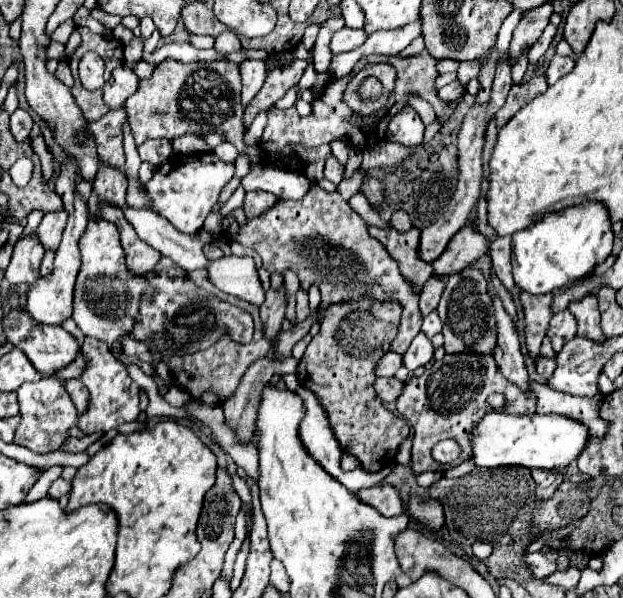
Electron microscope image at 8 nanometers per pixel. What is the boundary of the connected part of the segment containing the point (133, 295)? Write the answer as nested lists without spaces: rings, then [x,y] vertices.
[[[105,218],[91,220],[79,240],[81,250],[81,270],[75,282],[75,298],[73,298],[73,320],[79,330],[95,340],[109,344],[111,354],[121,358],[121,338],[131,336],[133,324],[139,316],[141,296],[145,288],[149,288],[147,276],[137,276],[129,272],[125,262],[125,250],[119,242],[117,226]]]

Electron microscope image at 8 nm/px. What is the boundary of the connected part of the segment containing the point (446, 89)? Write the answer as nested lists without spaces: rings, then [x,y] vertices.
[[[455,80],[455,82],[451,82],[451,84],[447,84],[447,86],[443,86],[439,90],[439,98],[443,98],[443,100],[459,100],[459,98],[463,98],[465,90],[467,90],[467,86]]]

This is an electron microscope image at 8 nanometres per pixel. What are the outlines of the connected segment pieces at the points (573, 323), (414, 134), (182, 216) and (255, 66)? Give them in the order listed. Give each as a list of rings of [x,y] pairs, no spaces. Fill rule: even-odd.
[[[561,310],[553,316],[549,336],[555,352],[559,352],[567,340],[573,340],[577,336],[577,320],[573,320],[573,314],[569,310]]]
[[[405,106],[399,114],[395,114],[391,118],[387,138],[393,142],[407,144],[407,146],[417,146],[423,140],[423,130],[425,130],[425,126],[423,126],[419,114],[411,106]]]
[[[215,154],[173,156],[169,162],[155,170],[145,188],[149,198],[153,200],[153,210],[157,214],[165,216],[181,232],[199,232],[199,226],[203,226],[203,220],[217,202],[219,192],[233,176],[235,164],[221,162]]]
[[[243,60],[239,64],[239,70],[241,70],[241,78],[243,78],[241,102],[249,104],[265,82],[265,62],[263,60]]]

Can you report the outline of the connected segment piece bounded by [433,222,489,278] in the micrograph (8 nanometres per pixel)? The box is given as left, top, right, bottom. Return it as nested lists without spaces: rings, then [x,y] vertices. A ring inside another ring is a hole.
[[[465,224],[447,244],[445,252],[433,260],[433,272],[437,276],[449,276],[461,272],[467,264],[481,258],[481,252],[489,252],[487,238],[473,228],[473,224]]]

